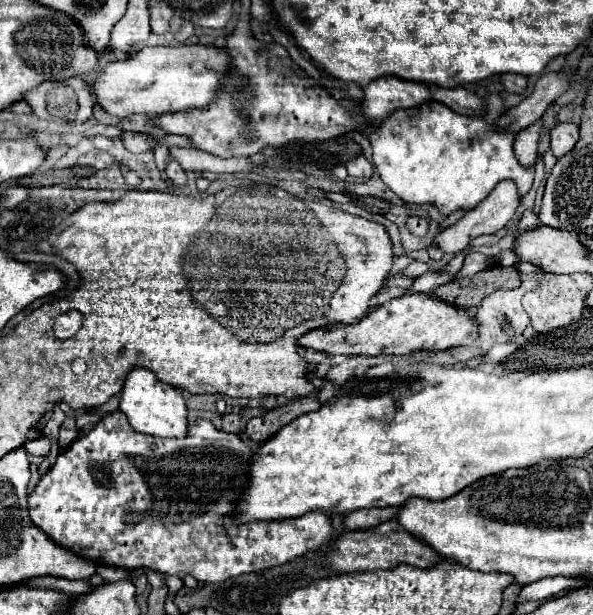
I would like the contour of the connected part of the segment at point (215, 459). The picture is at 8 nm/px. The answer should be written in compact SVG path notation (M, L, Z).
M120 410L104 416L96 428L92 428L92 432L82 434L76 442L72 442L56 460L56 464L40 478L34 494L30 494L28 498L28 506L30 506L30 518L32 522L44 530L56 544L60 544L62 548L98 562L98 564L106 564L106 566L116 566L116 568L124 568L124 570L134 570L134 568L152 568L156 572L168 574L168 576L194 576L200 582L224 582L228 578L240 576L244 572L254 572L254 570L266 570L272 566L282 566L286 562L290 562L292 558L304 556L308 552L316 552L316 550L324 550L326 546L332 544L332 540L336 538L336 532L332 528L332 520L328 514L324 512L310 512L304 514L298 520L280 520L280 522L254 522L254 534L252 534L252 542L246 548L234 548L230 544L230 538L222 526L224 518L228 514L232 514L234 510L234 500L238 498L238 494L246 488L248 482L248 466L250 466L250 456L252 456L252 448L240 440L240 436L236 434L228 434L222 430L216 430L208 420L198 420L196 424L190 426L188 436L186 438L172 438L172 440L160 440L160 438L150 438L146 434L138 434L136 430L132 430L132 426L128 424L126 414L122 414Z

